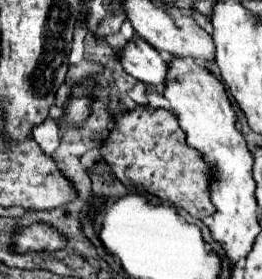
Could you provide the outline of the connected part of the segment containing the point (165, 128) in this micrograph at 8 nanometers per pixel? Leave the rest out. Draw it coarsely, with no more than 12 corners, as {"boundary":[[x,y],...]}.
{"boundary":[[171,111],[119,115],[101,157],[197,219],[211,167]]}

